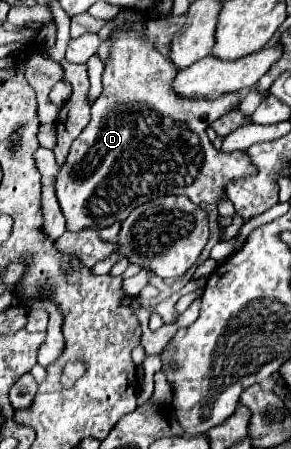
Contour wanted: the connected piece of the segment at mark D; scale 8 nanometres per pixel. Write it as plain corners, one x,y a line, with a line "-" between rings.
144,22
124,26
130,26
130,32
120,32
120,28
114,30
110,58
106,60
102,76
104,92
92,104
92,120
72,144
66,164
60,168
56,178
56,196
66,216
68,230
72,232
86,226
104,228
114,222
122,222
136,206
166,194
184,194
194,204
204,202
218,206
226,196
228,182
256,174
256,166
250,162
246,152
216,150
206,136
208,124
232,112
232,108
240,102
240,94
230,92
216,100
186,100
184,96
178,96
172,92
176,68
162,54
158,54
150,40
142,38

